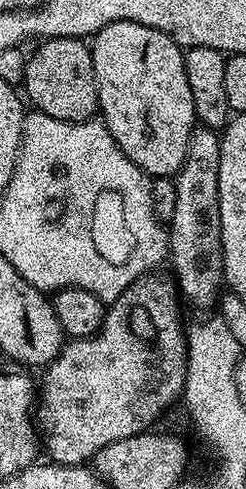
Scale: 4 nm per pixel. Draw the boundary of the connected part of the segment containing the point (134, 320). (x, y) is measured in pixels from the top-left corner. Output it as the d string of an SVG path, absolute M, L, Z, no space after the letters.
M152 271L147 274L145 277L139 277L137 278L132 285L129 287L125 287L125 291L123 294L121 294L117 300L110 302L106 306L105 312L103 314L103 326L100 327L98 333L94 333L91 337L77 337L71 340L68 340L66 344L64 344L64 347L62 351L59 352L59 355L57 357L54 357L53 360L51 360L50 365L46 366L42 370L43 373L43 385L41 381L41 388L38 390L37 393L37 429L38 432L41 434L41 445L43 448L43 445L45 448L47 448L47 453L52 462L57 465L81 465L87 462L90 462L92 458L95 456L95 452L99 450L101 447L105 447L109 443L117 443L117 439L129 439L133 435L137 435L138 433L146 433L148 430L152 428L151 425L154 423L155 420L158 419L159 416L162 415L163 412L166 411L167 408L170 407L171 404L174 403L174 401L178 402L180 398L183 396L183 388L185 387L185 379L187 378L187 334L185 332L185 324L183 325L183 317L181 314L179 314L179 303L181 305L181 294L177 288L176 282L172 280L170 276L162 277L162 272L159 271Z

